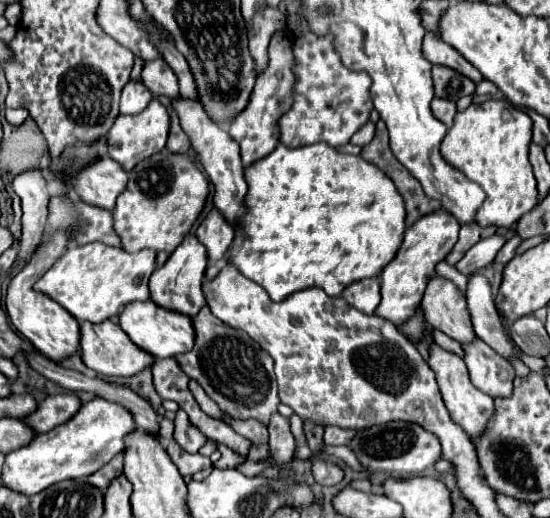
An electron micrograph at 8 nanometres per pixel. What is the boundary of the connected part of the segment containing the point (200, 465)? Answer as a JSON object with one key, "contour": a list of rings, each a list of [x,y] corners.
{"contour":[[[173,440],[167,444],[167,452],[169,452],[173,464],[179,468],[181,476],[193,476],[193,474],[197,474],[201,470],[209,470],[213,466],[213,462],[207,456],[201,456],[199,452],[189,454],[189,452],[181,450],[179,444]]]}

